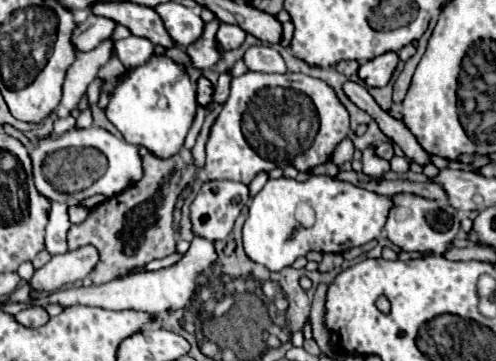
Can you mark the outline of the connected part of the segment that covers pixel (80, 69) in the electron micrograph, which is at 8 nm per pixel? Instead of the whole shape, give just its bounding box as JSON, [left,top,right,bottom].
[56,40,112,118]

